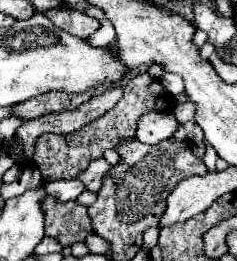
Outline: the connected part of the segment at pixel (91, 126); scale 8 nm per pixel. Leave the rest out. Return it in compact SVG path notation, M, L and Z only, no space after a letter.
M141 74L131 78L125 84L123 98L111 108L107 114L95 118L87 126L83 126L77 132L71 134L41 134L35 144L35 152L31 156L33 164L39 168L43 180L71 180L81 170L87 168L87 164L95 158L101 158L107 148L113 148L123 138L135 138L135 122L139 120L139 114L145 114L149 110L173 110L175 98L165 92L159 80L149 78L149 74Z

